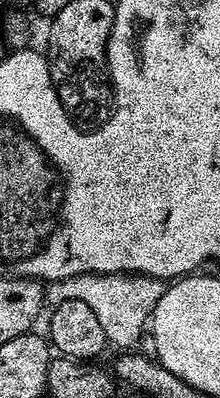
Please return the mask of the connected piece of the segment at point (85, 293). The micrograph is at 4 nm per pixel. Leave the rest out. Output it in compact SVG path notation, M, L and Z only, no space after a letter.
M80 274L79 276L71 276L64 278L61 282L50 282L44 287L45 301L50 307L63 304L67 300L83 300L83 304L88 304L91 312L95 312L96 318L99 319L99 325L105 333L106 343L117 346L119 348L133 348L137 341L141 338L141 333L146 333L147 323L152 319L154 308L157 307L166 285L158 278L147 277L145 275L136 274Z

